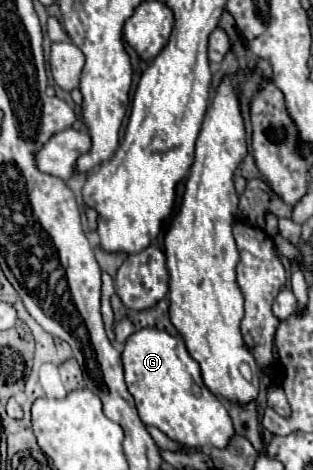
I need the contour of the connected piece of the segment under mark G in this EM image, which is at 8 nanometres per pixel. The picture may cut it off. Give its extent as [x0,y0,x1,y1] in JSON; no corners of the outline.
[121,329,233,449]

